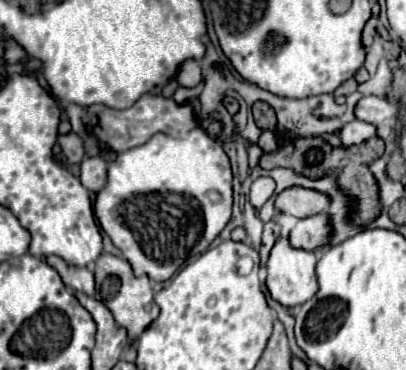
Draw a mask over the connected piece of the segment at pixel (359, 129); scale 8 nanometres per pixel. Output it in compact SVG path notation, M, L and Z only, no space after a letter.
M352 121L348 125L342 127L340 131L340 137L342 137L342 143L348 147L348 145L358 145L358 143L364 143L368 141L370 137L376 135L376 127L372 123L366 123L366 121Z

